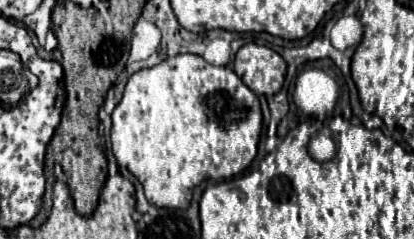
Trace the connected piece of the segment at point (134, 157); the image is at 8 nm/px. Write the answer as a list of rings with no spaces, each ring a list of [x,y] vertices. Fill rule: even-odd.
[[[177,54],[173,58],[163,60],[161,64],[153,66],[153,68],[143,68],[143,70],[135,72],[129,78],[129,82],[127,82],[123,98],[115,106],[115,110],[111,114],[111,120],[110,141],[117,162],[125,164],[129,168],[129,172],[143,184],[145,198],[153,206],[157,206],[157,208],[181,208],[181,210],[185,210],[189,206],[191,196],[193,196],[193,188],[197,184],[201,184],[203,180],[227,180],[227,178],[233,178],[235,174],[243,172],[253,162],[253,158],[257,156],[257,144],[259,144],[259,134],[261,134],[261,124],[263,124],[261,106],[259,106],[259,98],[255,96],[255,92],[251,92],[231,68],[213,66],[213,64],[205,62],[201,56],[197,56],[197,54]]]

